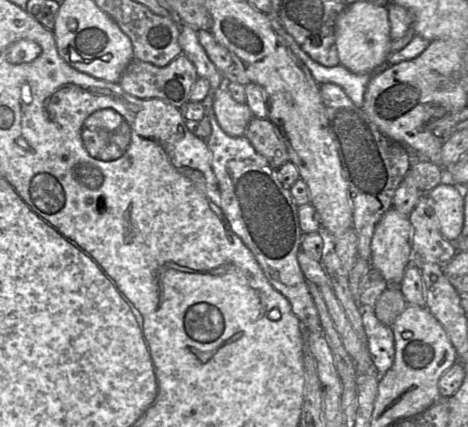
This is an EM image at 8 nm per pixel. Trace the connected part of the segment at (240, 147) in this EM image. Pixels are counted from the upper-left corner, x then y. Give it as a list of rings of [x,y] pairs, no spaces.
[[[182,24],[179,44],[182,54],[195,65],[199,77],[204,77],[210,82],[208,95],[202,101],[205,115],[209,117],[212,127],[207,145],[211,152],[212,170],[218,181],[222,209],[230,228],[252,252],[270,284],[289,301],[304,330],[321,331],[318,311],[297,259],[303,237],[298,219],[298,206],[294,203],[290,190],[279,180],[277,169],[254,149],[247,137],[232,137],[220,127],[214,112],[213,100],[223,81],[223,74],[199,42],[197,30],[188,24]]]

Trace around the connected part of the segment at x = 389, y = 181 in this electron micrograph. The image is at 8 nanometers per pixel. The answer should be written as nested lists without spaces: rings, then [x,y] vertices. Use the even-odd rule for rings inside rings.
[[[324,83],[319,85],[319,89],[348,185],[353,228],[358,239],[358,257],[370,260],[371,241],[376,225],[392,207],[395,191],[413,161],[408,149],[384,135],[340,86]]]

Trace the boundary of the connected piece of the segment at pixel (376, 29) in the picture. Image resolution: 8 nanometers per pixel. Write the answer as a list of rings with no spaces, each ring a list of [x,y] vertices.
[[[369,2],[348,5],[335,22],[335,43],[340,64],[354,74],[367,74],[388,60],[390,51],[390,23],[385,6]]]

